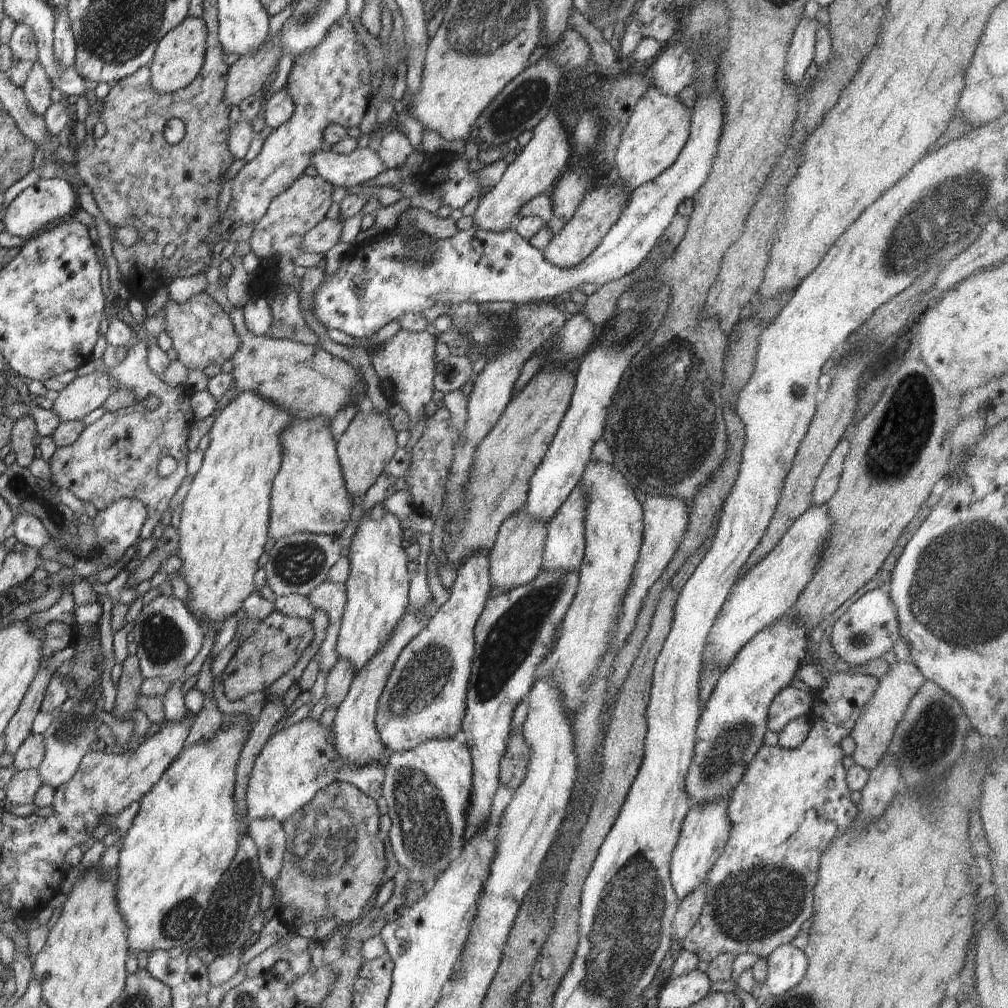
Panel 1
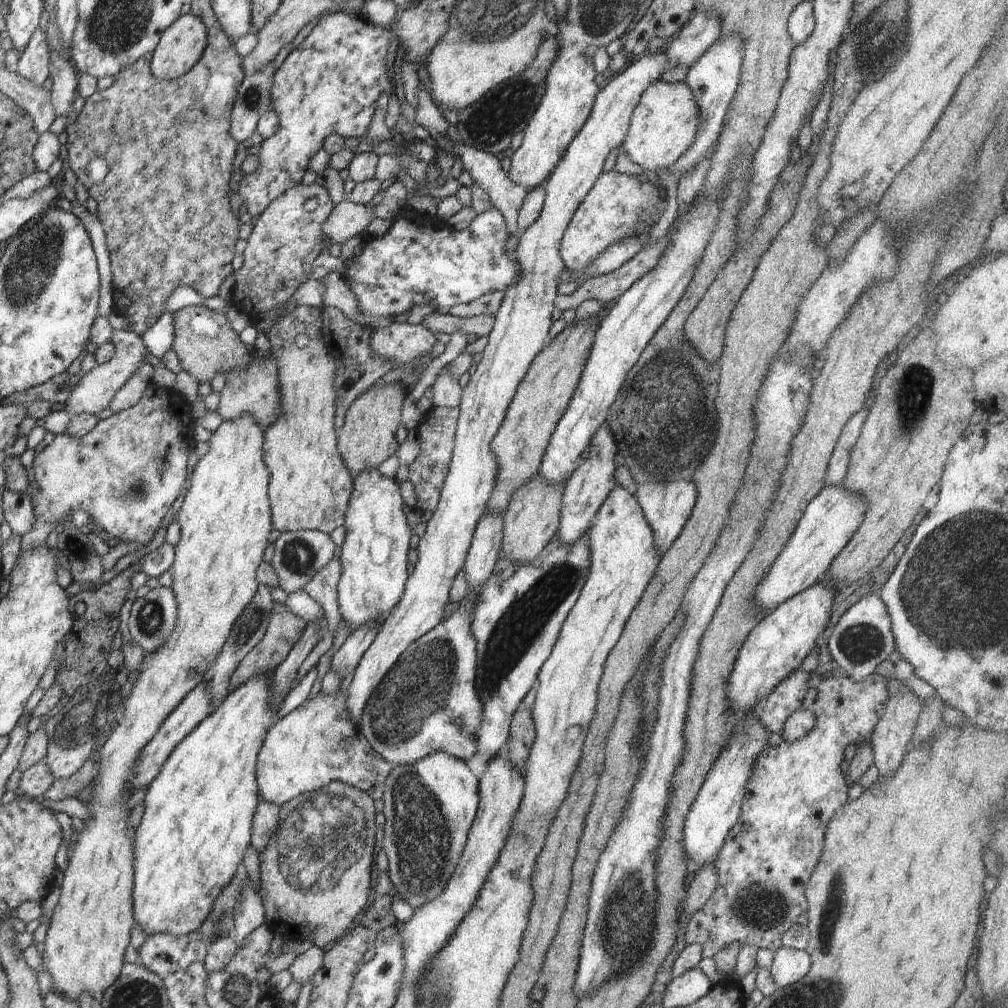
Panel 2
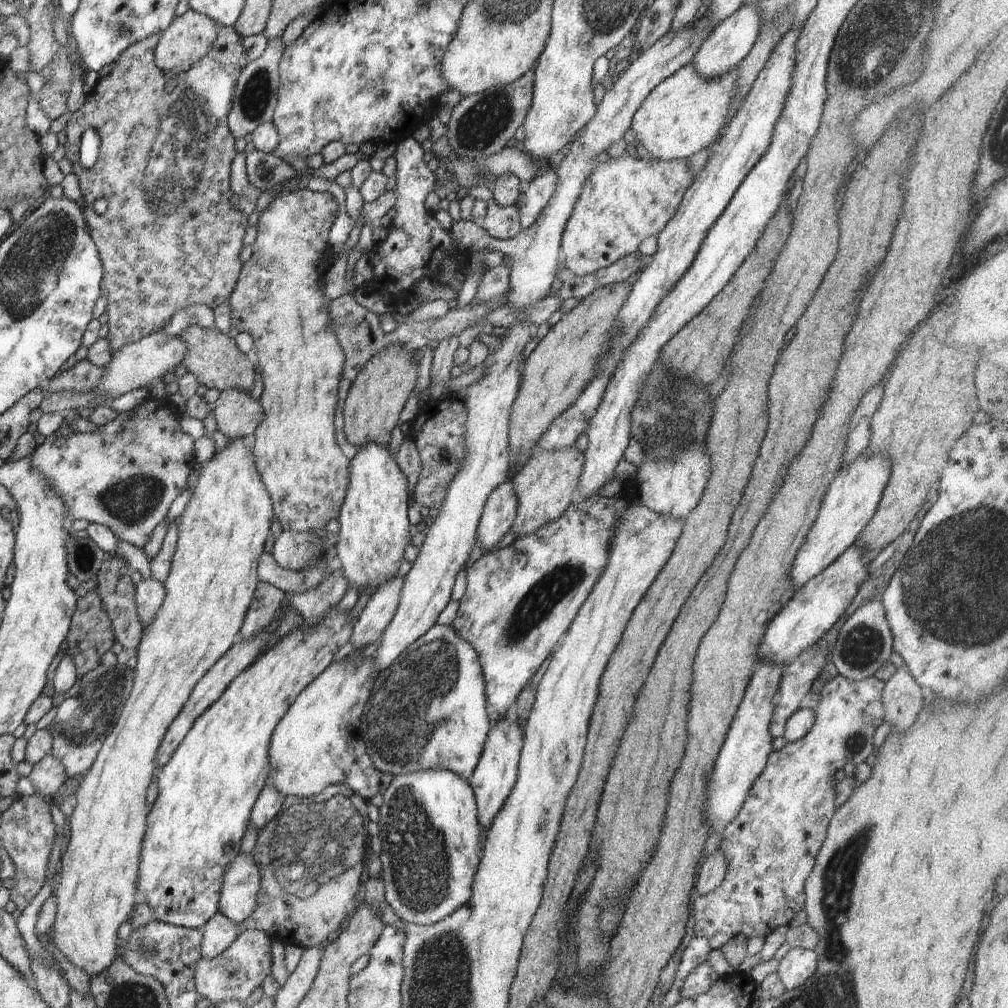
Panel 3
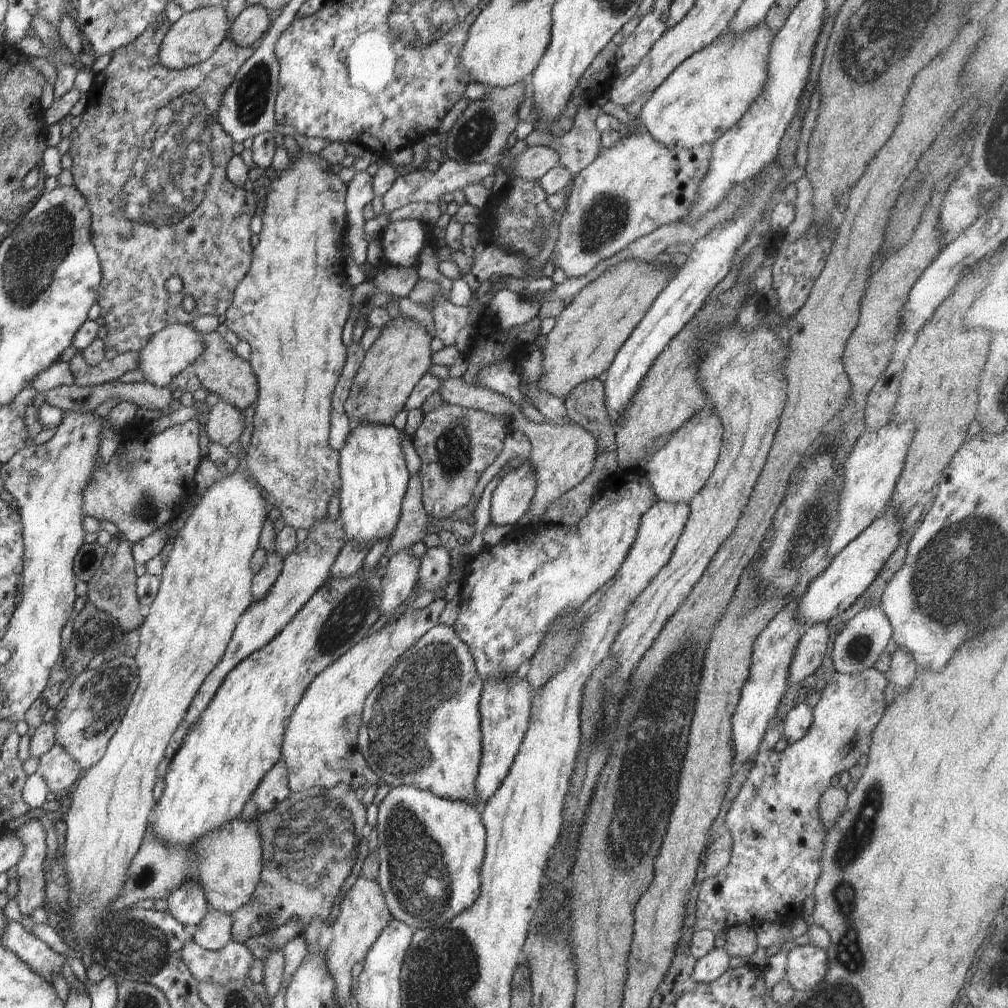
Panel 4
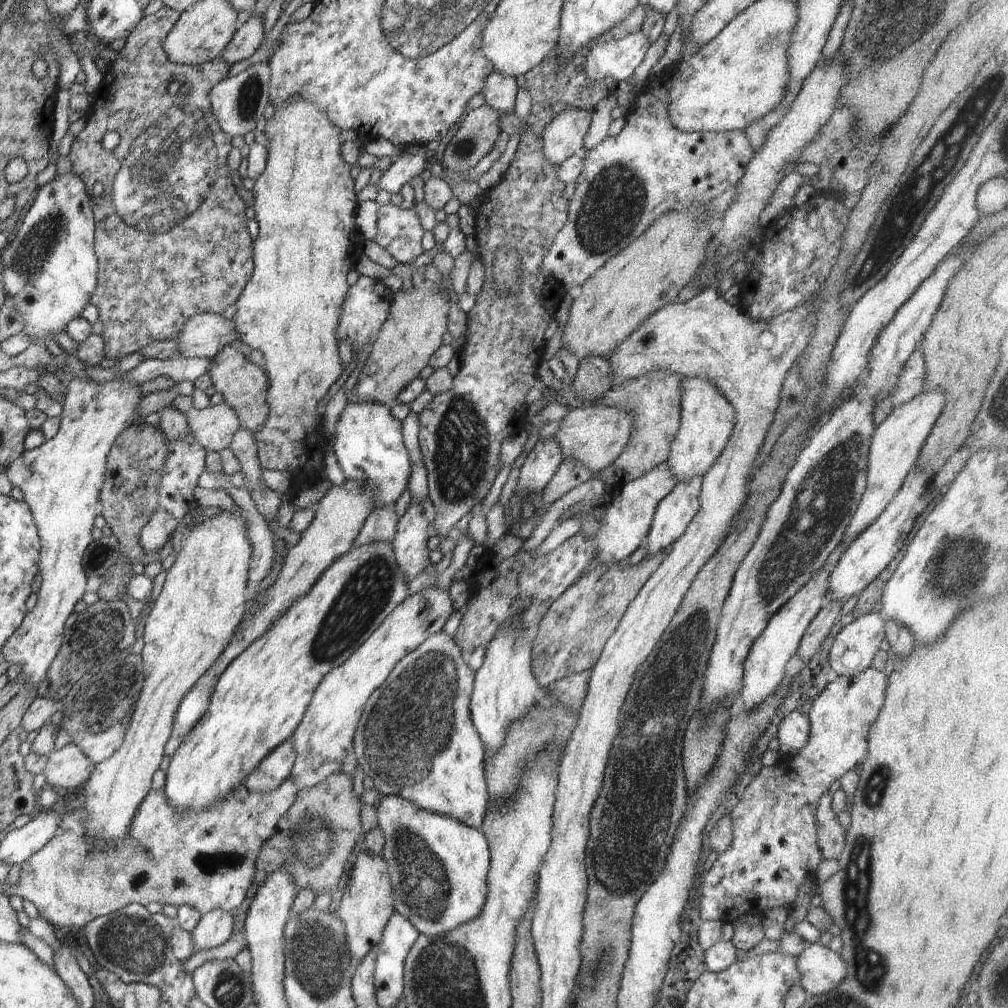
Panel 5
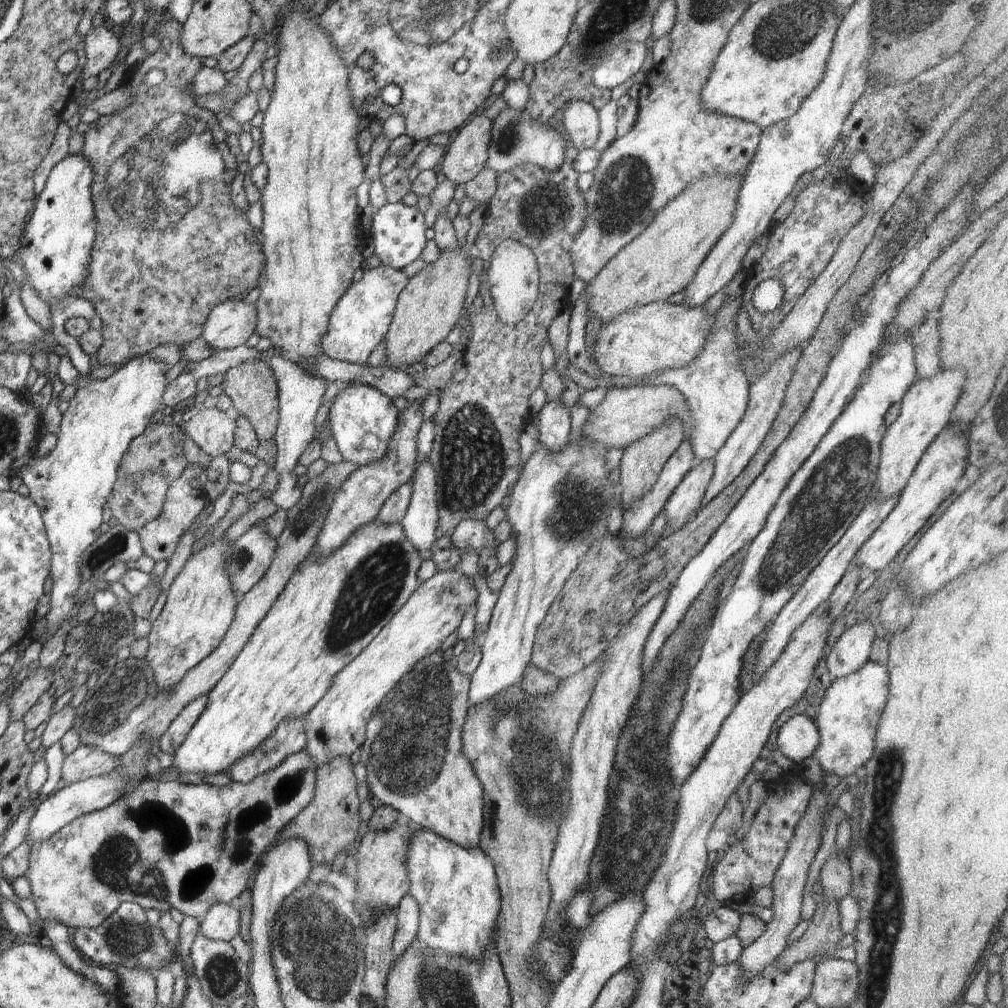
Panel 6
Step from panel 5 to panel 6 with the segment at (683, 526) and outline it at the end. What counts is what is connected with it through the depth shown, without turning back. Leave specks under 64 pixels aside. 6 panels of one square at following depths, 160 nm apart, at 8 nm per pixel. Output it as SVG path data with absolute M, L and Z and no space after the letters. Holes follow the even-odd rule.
M714 459L696 462L670 495L665 509L667 524L680 530L701 508L701 500L715 473Z

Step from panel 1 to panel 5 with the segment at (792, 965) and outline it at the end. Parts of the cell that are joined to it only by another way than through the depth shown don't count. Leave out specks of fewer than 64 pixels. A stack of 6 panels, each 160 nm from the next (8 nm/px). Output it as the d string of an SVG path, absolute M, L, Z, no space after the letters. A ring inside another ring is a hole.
M824 941L811 945L796 958L799 968L798 984L812 999L818 1000L818 996L834 990L847 973L844 959L829 949Z

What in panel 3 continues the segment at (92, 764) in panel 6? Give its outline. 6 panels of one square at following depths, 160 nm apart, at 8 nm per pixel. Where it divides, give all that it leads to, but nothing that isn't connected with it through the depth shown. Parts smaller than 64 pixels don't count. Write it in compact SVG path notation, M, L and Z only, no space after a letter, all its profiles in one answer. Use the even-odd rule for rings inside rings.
M52 752L37 762L29 775L38 794L49 800L54 799L61 792L67 778L63 764Z

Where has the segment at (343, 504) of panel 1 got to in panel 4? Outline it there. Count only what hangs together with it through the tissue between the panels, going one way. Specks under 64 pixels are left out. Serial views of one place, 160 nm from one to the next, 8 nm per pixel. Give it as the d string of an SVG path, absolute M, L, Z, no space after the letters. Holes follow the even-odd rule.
M300 151L295 155L289 155L290 165L285 170L281 171L270 170L270 183L267 186L266 205L262 218L262 230L259 233L259 242L253 249L253 255L248 274L240 281L240 284L235 290L234 298L228 310L223 314L222 322L230 328L232 332L236 332L241 340L246 340L251 346L251 364L253 373L258 381L258 392L256 399L256 408L254 412L254 430L249 444L245 448L245 461L250 469L252 476L259 485L267 492L268 502L273 508L280 508L281 516L284 518L286 525L292 528L310 528L317 520L328 515L328 502L336 490L341 487L342 479L340 476L339 467L339 452L332 450L328 444L331 411L331 398L334 392L334 387L338 382L339 376L345 365L347 348L342 343L342 330L351 308L351 294L353 286L345 282L342 278L338 279L338 284L332 282L330 278L326 278L326 270L332 268L332 272L336 270L338 264L344 264L345 256L344 238L347 230L347 208L345 205L345 196L347 193L347 184L340 179L338 173L330 170L328 162L319 154Z

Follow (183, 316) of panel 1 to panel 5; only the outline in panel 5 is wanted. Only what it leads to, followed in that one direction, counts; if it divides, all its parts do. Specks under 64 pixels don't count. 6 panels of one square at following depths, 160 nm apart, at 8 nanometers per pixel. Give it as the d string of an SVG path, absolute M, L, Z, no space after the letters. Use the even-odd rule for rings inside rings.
M226 345L212 358L213 365L209 370L210 378L217 392L224 397L225 403L238 415L241 427L254 434L266 424L269 415L267 392L269 380L265 370L256 366L246 355L232 345Z

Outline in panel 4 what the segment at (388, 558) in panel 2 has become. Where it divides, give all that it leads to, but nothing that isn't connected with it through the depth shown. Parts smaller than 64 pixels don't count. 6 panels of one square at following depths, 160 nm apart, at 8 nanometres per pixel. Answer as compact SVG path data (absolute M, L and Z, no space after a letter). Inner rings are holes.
M349 421L350 432L339 450L342 479L341 519L346 541L356 541L369 550L378 540L392 534L398 524L410 473L402 449L402 432L394 425Z

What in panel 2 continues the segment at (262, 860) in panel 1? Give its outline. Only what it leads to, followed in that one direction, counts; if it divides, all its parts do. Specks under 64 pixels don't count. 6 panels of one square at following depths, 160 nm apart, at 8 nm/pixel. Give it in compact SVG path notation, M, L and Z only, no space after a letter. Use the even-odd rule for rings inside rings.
M260 800L256 807L251 828L251 845L260 852L265 849L279 823L279 806Z

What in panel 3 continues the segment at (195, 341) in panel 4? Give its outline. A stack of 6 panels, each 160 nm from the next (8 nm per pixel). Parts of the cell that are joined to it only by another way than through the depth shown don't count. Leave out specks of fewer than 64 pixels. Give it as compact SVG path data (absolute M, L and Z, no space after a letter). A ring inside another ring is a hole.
M152 333L138 342L127 344L120 350L114 351L107 371L95 388L94 392L99 399L106 397L116 398L134 390L134 388L147 388L152 383L151 392L157 399L166 399L170 395L166 389L166 383L162 376L166 372L174 372L174 369L184 360L187 355L187 344L176 335L166 333Z

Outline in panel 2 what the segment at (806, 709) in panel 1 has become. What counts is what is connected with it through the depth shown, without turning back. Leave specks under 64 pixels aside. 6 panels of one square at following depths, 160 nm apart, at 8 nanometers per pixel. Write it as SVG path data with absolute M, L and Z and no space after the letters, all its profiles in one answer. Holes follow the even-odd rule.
M800 668L790 673L784 680L781 680L766 696L766 699L760 705L757 716L760 722L766 727L766 730L771 734L782 734L786 719L796 711L803 707L802 700L808 692L808 678L812 672L804 671Z

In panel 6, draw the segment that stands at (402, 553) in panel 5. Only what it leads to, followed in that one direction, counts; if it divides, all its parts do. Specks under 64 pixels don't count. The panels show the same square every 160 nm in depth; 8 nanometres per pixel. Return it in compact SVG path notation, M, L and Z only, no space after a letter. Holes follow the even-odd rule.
M429 456L415 464L411 503L401 522L407 537L418 549L422 561L430 559L437 539L435 530L439 521L439 508L435 476L435 468Z

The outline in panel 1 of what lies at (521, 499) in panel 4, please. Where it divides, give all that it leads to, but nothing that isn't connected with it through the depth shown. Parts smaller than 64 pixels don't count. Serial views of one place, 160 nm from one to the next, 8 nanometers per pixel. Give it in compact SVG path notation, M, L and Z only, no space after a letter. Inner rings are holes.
M476 550L474 554L468 554L464 558L457 568L458 576L451 587L450 598L438 608L438 612L422 628L422 632L404 646L388 676L378 702L376 730L390 753L412 750L414 746L420 746L428 740L454 736L461 738L461 725L466 713L466 694L475 652L474 628L484 611L491 590L488 556L489 552Z

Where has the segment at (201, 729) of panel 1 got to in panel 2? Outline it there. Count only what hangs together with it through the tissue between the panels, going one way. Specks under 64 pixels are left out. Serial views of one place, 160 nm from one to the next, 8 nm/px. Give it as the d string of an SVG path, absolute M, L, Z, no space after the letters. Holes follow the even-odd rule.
M260 584L260 586L258 585L254 598L252 598L250 604L240 613L236 622L234 622L234 626L228 635L227 641L224 643L222 652L203 676L202 683L209 684L209 691L213 696L213 708L211 710L214 710L229 693L230 677L234 674L234 671L238 668L242 659L246 658L250 650L262 640L269 625L270 615L274 605L275 602L271 595L271 588L262 586L262 584Z

